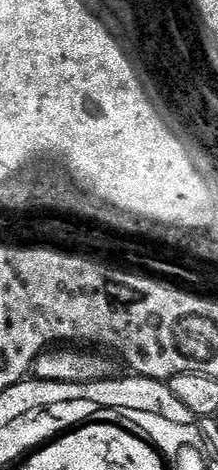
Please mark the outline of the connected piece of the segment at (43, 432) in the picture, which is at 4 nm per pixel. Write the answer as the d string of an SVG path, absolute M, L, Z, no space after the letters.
M61 400L58 404L51 404L47 408L41 408L37 412L31 412L29 416L25 416L25 420L19 420L17 424L31 424L29 432L19 432L19 436L31 436L31 442L39 442L39 440L49 440L49 448L53 448L53 444L61 444L61 440L65 440L65 436L73 436L73 432L81 432L81 424L89 424L89 416L97 416L97 412L109 412L109 416L121 416L121 420L129 420L129 424L133 424L133 428L137 428L137 432L141 432L141 436L137 436L137 440L141 440L141 444L149 441L145 448L149 448L149 452L160 452L162 454L176 454L179 449L191 449L195 446L194 441L188 437L189 430L186 425L175 425L167 423L163 420L161 414L154 412L145 412L145 408L113 408L113 404L97 404L95 402L87 402L86 400Z

